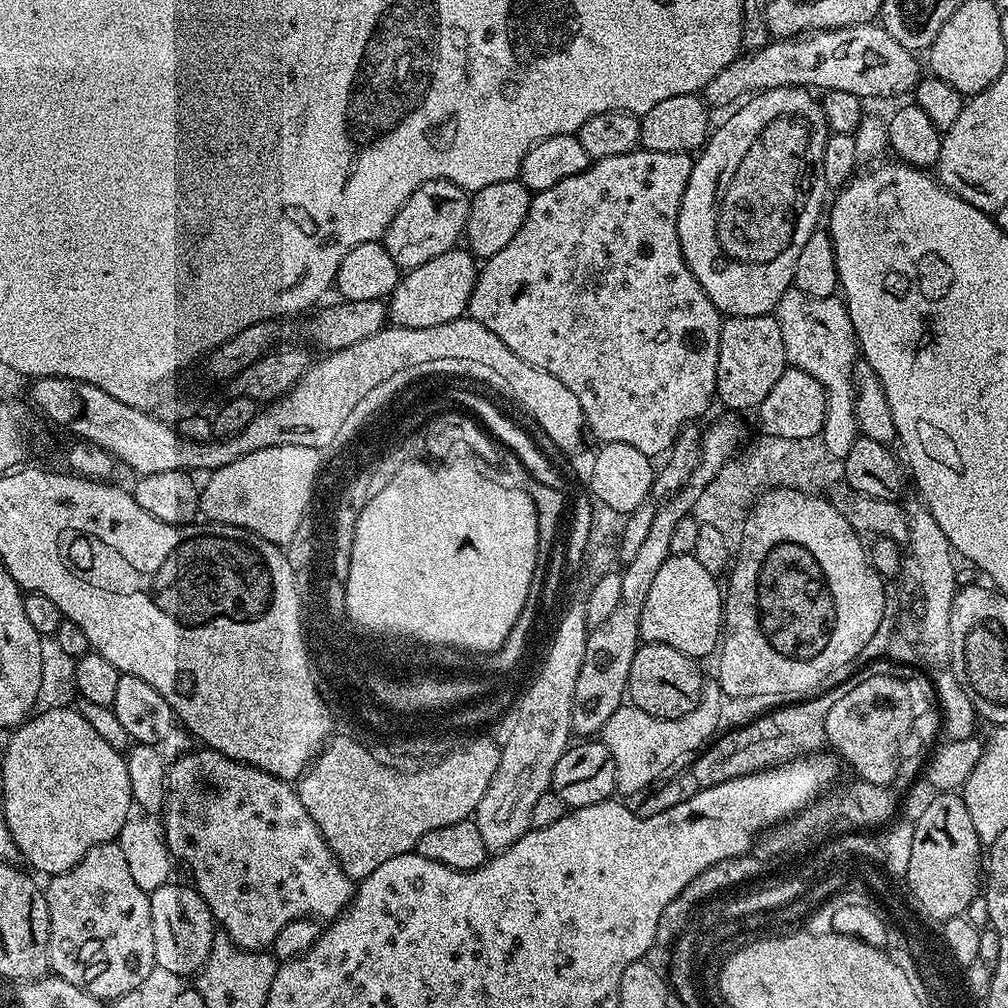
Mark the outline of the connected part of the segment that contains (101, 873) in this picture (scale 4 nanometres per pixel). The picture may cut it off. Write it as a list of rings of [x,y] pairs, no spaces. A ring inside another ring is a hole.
[[[119,843],[95,844],[84,855],[82,862],[47,882],[44,897],[50,914],[49,969],[66,982],[105,1002],[113,1002],[138,987],[146,974],[156,966],[154,926],[150,922],[149,893],[138,890],[134,877],[126,867],[126,857]]]

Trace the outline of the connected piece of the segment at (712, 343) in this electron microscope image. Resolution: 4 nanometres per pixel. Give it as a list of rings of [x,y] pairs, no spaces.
[[[637,150],[614,154],[614,158],[591,161],[586,170],[570,178],[562,178],[562,182],[558,182],[558,186],[550,186],[550,190],[535,193],[526,222],[522,222],[522,230],[518,230],[518,234],[514,234],[514,238],[498,250],[498,254],[483,261],[476,273],[476,285],[468,303],[467,315],[471,319],[482,322],[486,330],[498,334],[498,338],[502,338],[502,342],[506,342],[506,346],[522,358],[522,362],[530,362],[530,366],[538,366],[538,370],[554,374],[562,386],[567,386],[574,393],[578,406],[582,406],[584,423],[591,439],[593,436],[600,444],[626,442],[626,446],[634,446],[634,450],[642,450],[642,454],[653,458],[663,457],[678,433],[696,422],[714,404],[716,395],[722,313],[716,309],[714,302],[710,302],[706,290],[702,290],[698,278],[694,278],[686,266],[682,246],[678,242],[678,210],[682,206],[686,182],[690,182],[692,161],[693,157],[687,152]]]

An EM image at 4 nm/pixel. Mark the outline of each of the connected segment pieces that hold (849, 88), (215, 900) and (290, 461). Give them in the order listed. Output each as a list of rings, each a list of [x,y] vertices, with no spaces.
[[[879,23],[855,24],[845,28],[821,28],[798,36],[776,38],[756,51],[741,55],[726,70],[718,70],[714,78],[702,90],[702,99],[709,109],[735,105],[749,94],[764,92],[768,88],[806,88],[809,90],[829,90],[864,96],[896,96],[899,92],[911,93],[916,81],[921,79],[920,64],[913,53],[902,47]]]
[[[207,746],[197,747],[197,752],[188,752],[180,756],[176,761],[168,764],[168,778],[166,781],[166,799],[162,813],[162,833],[168,851],[172,853],[173,861],[182,863],[188,867],[192,875],[191,883],[194,885],[200,897],[206,902],[206,906],[212,912],[212,919],[222,927],[223,935],[233,940],[240,948],[246,948],[250,952],[271,949],[274,938],[278,938],[278,930],[286,926],[286,922],[294,922],[305,918],[315,918],[320,922],[331,922],[349,907],[354,895],[354,882],[342,870],[342,866],[336,861],[336,855],[330,850],[330,846],[324,841],[324,835],[318,830],[314,818],[302,806],[300,795],[289,781],[279,780],[274,774],[266,774],[266,770],[258,770],[254,766],[244,764],[241,760],[235,760],[229,756],[223,756]]]
[[[275,444],[262,450],[254,450],[230,466],[217,468],[207,477],[208,485],[200,488],[200,510],[205,521],[229,524],[250,530],[270,542],[285,546],[290,542],[292,530],[300,518],[301,509],[308,499],[313,472],[322,472],[321,453],[301,444]]]

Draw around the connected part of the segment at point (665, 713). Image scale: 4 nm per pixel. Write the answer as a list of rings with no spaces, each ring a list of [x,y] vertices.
[[[641,643],[634,654],[634,662],[630,662],[626,696],[630,701],[631,707],[638,710],[646,710],[646,714],[650,714],[654,718],[662,718],[663,720],[673,720],[674,718],[682,718],[686,714],[690,714],[690,710],[694,710],[700,704],[700,697],[704,694],[706,683],[706,676],[700,673],[700,668],[696,664],[699,663],[693,657],[674,650],[674,646]]]

